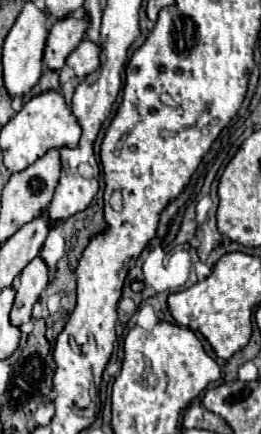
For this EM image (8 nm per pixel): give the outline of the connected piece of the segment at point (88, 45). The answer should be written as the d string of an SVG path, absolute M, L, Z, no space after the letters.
M82 40L80 46L76 46L76 50L66 58L66 64L80 80L86 78L92 70L96 70L96 66L100 66L100 46L90 40Z

